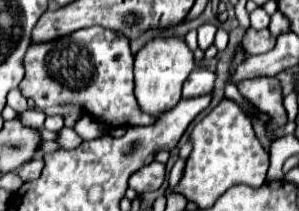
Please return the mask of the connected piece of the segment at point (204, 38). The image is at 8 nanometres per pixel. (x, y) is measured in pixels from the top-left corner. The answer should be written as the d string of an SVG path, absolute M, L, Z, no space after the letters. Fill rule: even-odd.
M205 23L205 25L199 27L199 47L201 47L203 51L213 43L215 31L217 31L217 27L215 27L215 25L209 25L209 23Z

